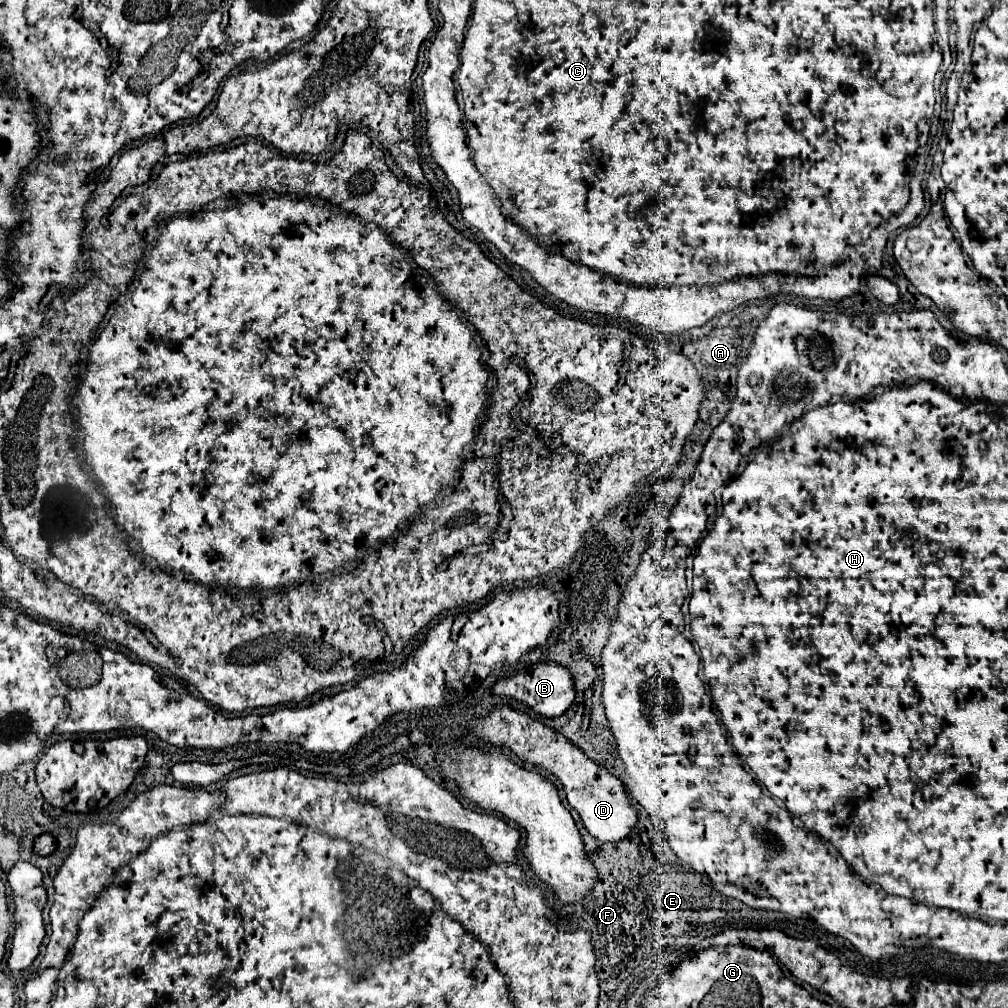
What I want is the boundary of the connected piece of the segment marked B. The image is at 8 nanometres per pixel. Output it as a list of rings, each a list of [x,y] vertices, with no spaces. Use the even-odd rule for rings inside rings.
[[[548,662],[548,664],[538,664],[528,672],[520,672],[516,676],[498,680],[492,688],[492,694],[502,696],[506,700],[508,698],[518,700],[518,702],[526,704],[528,708],[532,708],[536,714],[544,716],[544,718],[558,718],[566,712],[566,708],[574,700],[574,684],[572,684],[572,676],[566,668],[562,668],[554,662]]]

